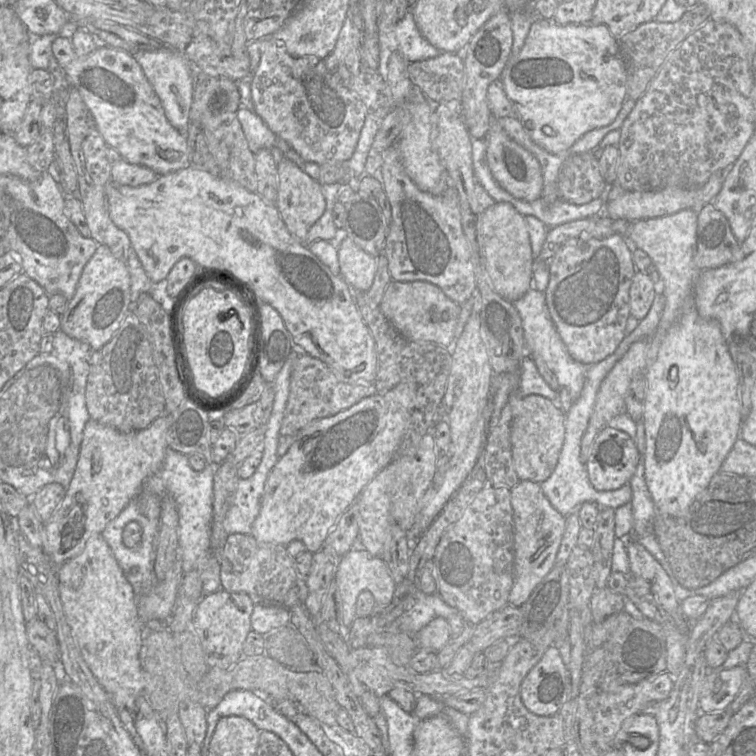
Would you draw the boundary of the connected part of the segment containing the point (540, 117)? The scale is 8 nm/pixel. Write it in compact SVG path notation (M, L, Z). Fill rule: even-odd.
M535 17L530 26L523 48L518 55L510 56L500 80L503 84L506 96L512 103L514 110L519 116L518 119L521 121L523 126L527 121L534 123L533 128L528 130L532 141L541 148L553 154L565 153L580 137L587 132L611 124L621 110L622 104L627 97L627 74L625 63L619 50L618 39L611 34L606 25L593 24L590 22L585 24L560 25L555 23L553 20Z

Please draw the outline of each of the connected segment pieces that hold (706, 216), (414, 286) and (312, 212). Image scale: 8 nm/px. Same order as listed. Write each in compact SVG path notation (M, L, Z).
M712 204L704 205L697 211L696 244L693 263L698 271L713 269L738 259L740 243L733 235L727 218Z
M391 281L379 305L381 312L390 324L406 339L416 342L432 342L443 347L452 347L454 332L461 306L443 291L425 281Z
M283 157L278 163L278 196L276 207L289 232L302 243L308 230L322 216L326 200L322 184L302 171L292 160Z

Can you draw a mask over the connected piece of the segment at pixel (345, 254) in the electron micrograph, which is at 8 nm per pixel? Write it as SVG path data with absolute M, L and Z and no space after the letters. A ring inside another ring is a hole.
M349 236L337 248L340 276L355 292L370 289L377 268L377 257L361 249Z

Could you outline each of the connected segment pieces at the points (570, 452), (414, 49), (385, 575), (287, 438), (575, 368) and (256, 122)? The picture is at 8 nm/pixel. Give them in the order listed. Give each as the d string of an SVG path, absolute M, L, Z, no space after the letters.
M563 442L554 471L545 481L540 483L540 488L550 504L564 517L570 513L577 512L584 502L595 502L600 508L609 507L614 510L625 504L630 504L632 490L629 484L613 491L597 491L593 488L589 481L585 464L581 460L581 445L577 444L578 455L576 457L575 444L565 445L565 442Z
M410 8L395 25L382 24L378 17L380 48L399 52L409 62L436 57L440 51L420 33Z
M355 546L338 560L334 580L337 584L343 604L342 624L343 624L343 630L345 631L345 640L346 640L346 629L350 628L353 621L357 618L356 601L359 594L362 591L367 590L373 595L377 606L387 606L392 602L393 595L396 589L396 583L394 582L392 576L390 575L383 558L372 556L368 551L366 551L361 546Z
M308 354L298 356L291 372L289 396L278 436L278 457L287 453L299 432L309 423L335 415L376 393L373 383L346 383L340 381L320 360Z
M530 288L521 298L512 303L521 317L525 339L525 354L538 354L554 373L559 385L568 390L570 398L574 402L580 396L587 370L591 365L578 362L569 354L550 317L544 291Z
M239 107L236 118L241 124L249 149L254 154L262 148L271 150L275 146L276 135L253 109Z

